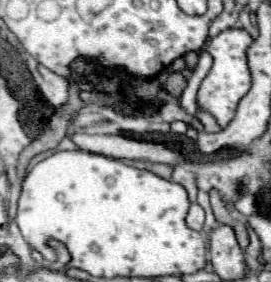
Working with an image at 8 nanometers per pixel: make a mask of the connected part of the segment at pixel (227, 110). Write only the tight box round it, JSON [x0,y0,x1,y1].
[197,30,251,128]

